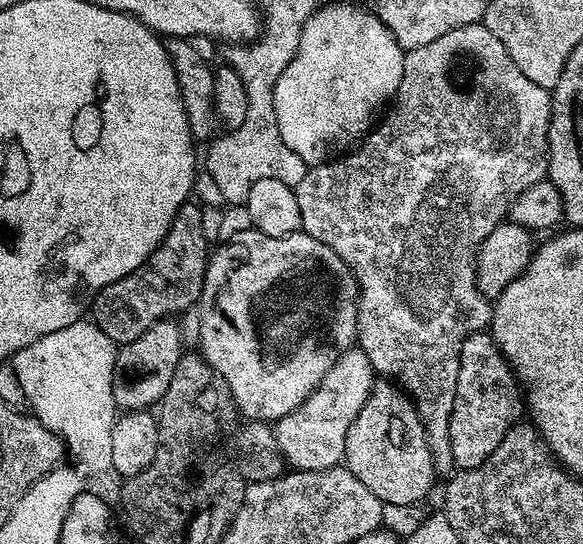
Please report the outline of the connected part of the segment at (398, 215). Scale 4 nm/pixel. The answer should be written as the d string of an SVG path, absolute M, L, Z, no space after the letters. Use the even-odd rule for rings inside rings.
M483 23L463 25L454 31L446 31L446 35L431 40L424 47L407 50L404 53L402 83L396 85L396 94L390 101L390 108L383 114L379 124L351 151L311 166L302 183L294 187L301 211L301 230L318 239L318 243L326 243L326 247L330 247L330 251L334 251L334 255L338 255L338 259L342 259L356 276L356 286L360 289L360 302L356 308L358 348L367 355L373 370L381 378L394 379L395 384L411 398L424 428L430 459L440 475L451 474L454 469L454 451L450 451L450 411L454 411L454 391L458 387L462 343L471 333L485 332L492 324L493 302L484 297L476 286L476 250L486 235L490 235L490 231L494 231L494 227L498 227L509 216L518 195L522 195L522 191L534 183L545 180L548 172L548 127L551 114L549 90L538 87L538 83L526 79L526 75L518 71L514 59L510 59L510 51L502 47L498 35L494 35L494 31L487 29ZM455 57L473 57L476 60L472 65L472 86L469 89L459 89L452 82L452 60Z

